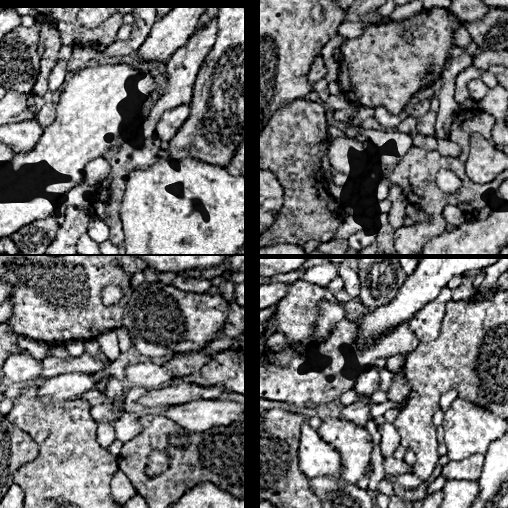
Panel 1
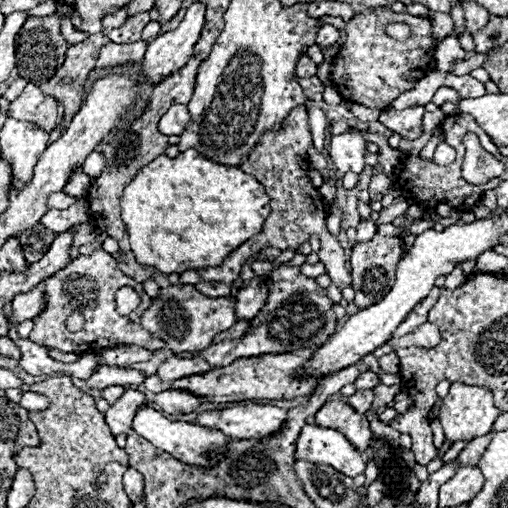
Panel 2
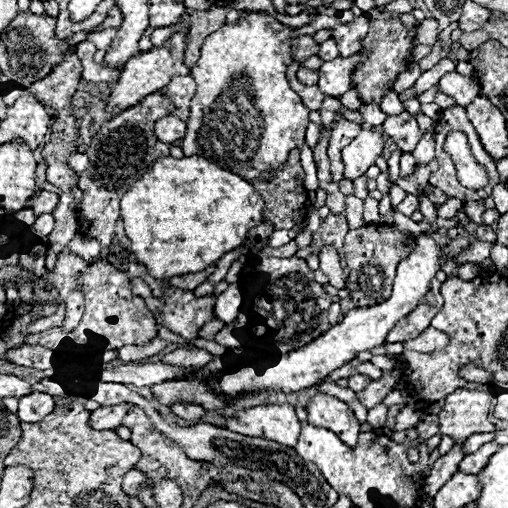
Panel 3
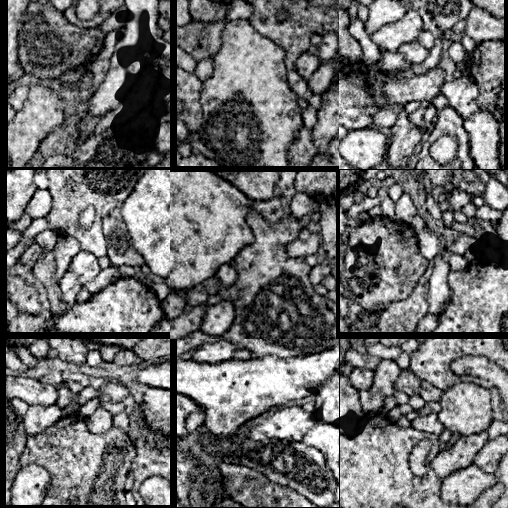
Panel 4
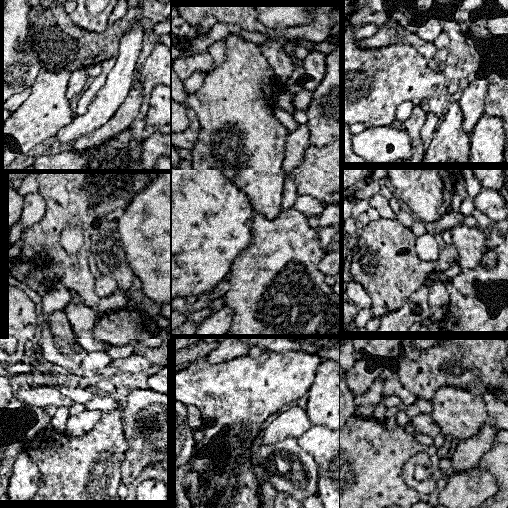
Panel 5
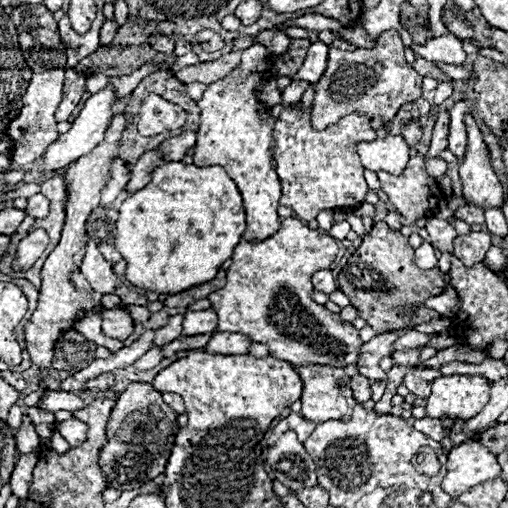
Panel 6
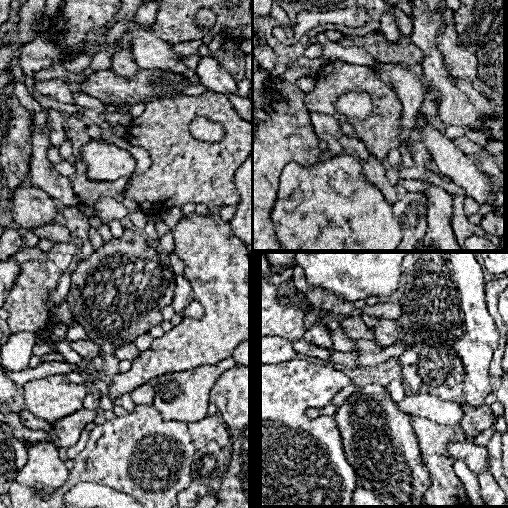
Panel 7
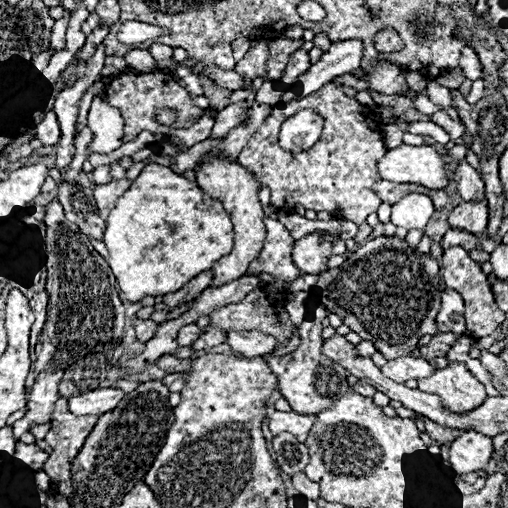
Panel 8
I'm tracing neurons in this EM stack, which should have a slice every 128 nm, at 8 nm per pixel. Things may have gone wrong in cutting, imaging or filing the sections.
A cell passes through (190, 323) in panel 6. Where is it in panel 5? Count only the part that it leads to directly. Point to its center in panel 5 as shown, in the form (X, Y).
(220, 324)

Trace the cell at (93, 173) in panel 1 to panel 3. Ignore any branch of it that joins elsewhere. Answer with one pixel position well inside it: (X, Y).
(80, 162)

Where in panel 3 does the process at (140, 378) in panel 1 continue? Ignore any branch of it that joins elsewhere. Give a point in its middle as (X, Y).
(188, 358)

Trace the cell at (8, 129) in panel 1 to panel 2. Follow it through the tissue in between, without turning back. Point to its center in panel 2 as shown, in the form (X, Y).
(22, 143)

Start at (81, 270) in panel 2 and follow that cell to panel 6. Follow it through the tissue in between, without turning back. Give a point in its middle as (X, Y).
(117, 323)

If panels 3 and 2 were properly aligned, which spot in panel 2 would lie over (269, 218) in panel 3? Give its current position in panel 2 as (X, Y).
(268, 221)

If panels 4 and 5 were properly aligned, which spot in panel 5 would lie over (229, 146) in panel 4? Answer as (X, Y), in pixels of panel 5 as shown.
(227, 162)

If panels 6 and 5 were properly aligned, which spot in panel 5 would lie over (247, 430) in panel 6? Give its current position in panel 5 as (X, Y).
(250, 429)

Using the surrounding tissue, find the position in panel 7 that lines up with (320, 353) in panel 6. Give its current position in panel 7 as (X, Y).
(186, 360)

